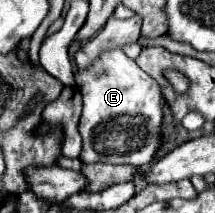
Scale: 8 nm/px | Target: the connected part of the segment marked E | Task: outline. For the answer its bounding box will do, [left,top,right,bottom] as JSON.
[74,50,164,166]

